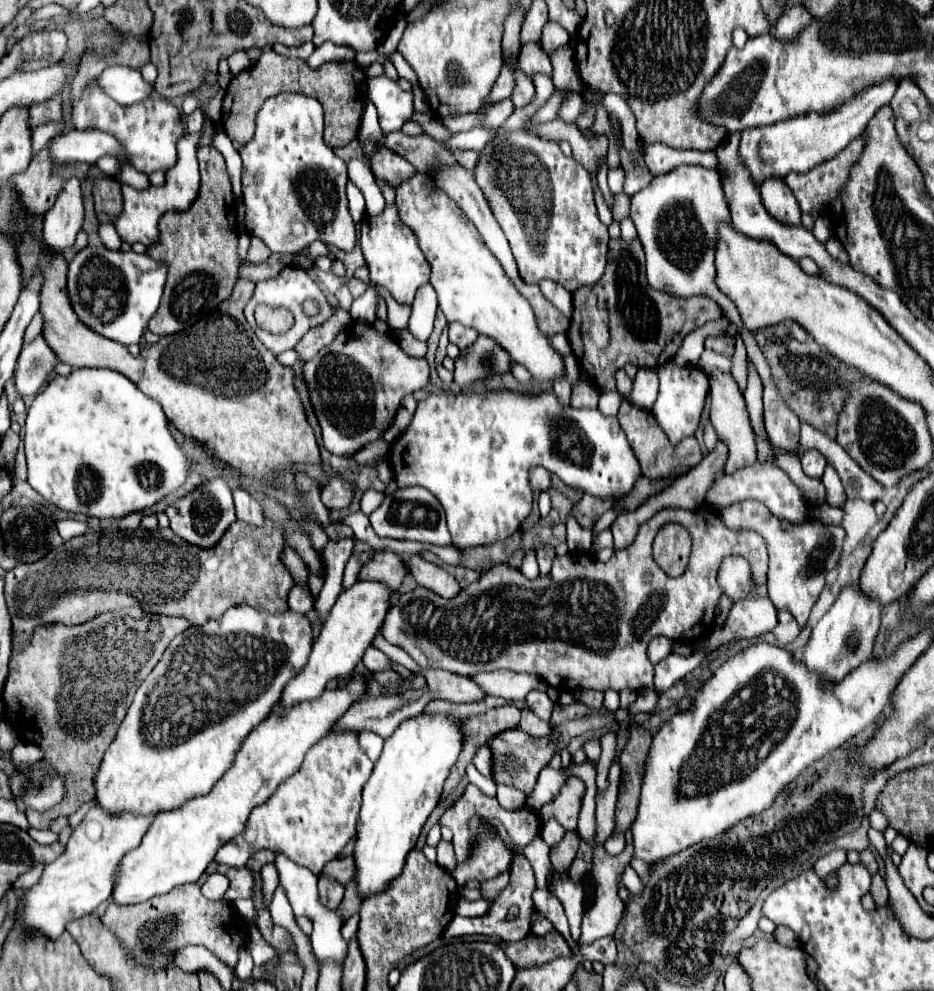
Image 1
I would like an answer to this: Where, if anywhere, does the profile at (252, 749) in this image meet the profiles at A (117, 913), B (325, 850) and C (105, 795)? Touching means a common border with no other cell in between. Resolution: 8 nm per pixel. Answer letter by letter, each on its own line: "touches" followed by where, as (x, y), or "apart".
A: touches (164, 893)
B: touches (269, 796)
C: touches (223, 772)

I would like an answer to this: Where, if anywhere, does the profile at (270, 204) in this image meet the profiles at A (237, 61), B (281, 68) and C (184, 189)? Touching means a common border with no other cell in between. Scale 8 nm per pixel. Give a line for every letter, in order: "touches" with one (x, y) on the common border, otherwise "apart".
A: apart
B: touches (299, 93)
C: apart

